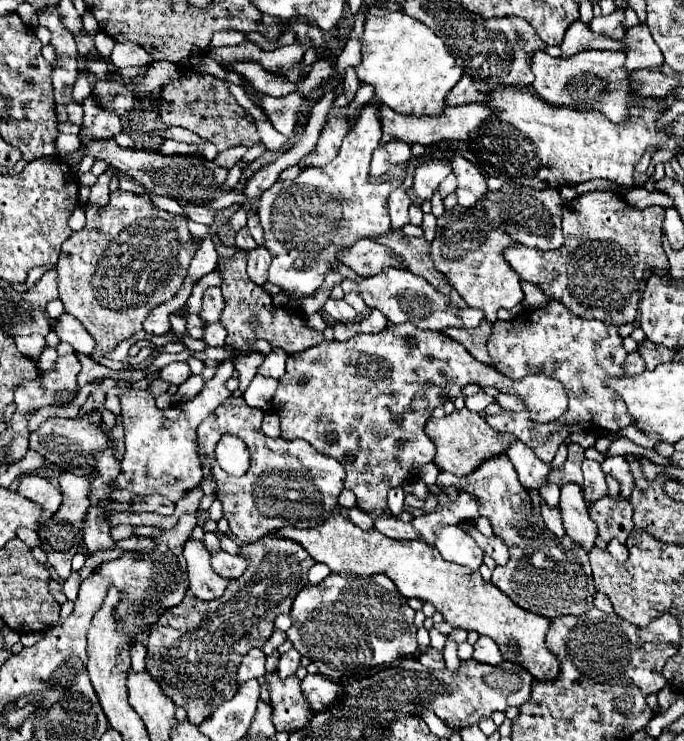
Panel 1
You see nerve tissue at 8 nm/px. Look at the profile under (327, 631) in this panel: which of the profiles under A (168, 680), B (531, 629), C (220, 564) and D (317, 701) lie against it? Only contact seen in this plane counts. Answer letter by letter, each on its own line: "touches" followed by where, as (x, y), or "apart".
A: touches (296, 595)
B: touches (375, 573)
C: apart
D: touches (329, 678)

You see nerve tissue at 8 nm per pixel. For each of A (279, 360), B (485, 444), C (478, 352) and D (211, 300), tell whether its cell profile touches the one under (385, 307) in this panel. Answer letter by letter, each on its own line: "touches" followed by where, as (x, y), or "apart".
A: apart
B: apart
C: touches (452, 326)
D: apart

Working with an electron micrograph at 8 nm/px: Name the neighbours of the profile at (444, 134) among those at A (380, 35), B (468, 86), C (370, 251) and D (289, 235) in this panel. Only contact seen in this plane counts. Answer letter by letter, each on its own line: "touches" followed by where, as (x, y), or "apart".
A: touches (412, 114)
B: touches (465, 103)
C: apart
D: touches (380, 122)

